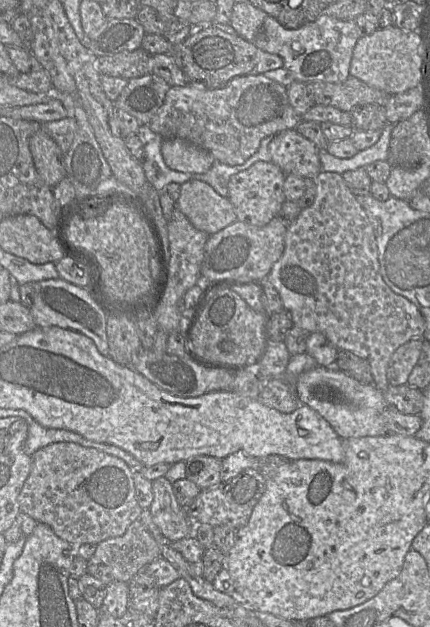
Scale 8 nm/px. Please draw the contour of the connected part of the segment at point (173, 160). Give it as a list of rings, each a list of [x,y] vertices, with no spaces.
[[[179,138],[163,139],[161,154],[170,169],[190,174],[207,172],[215,161],[208,151]]]

